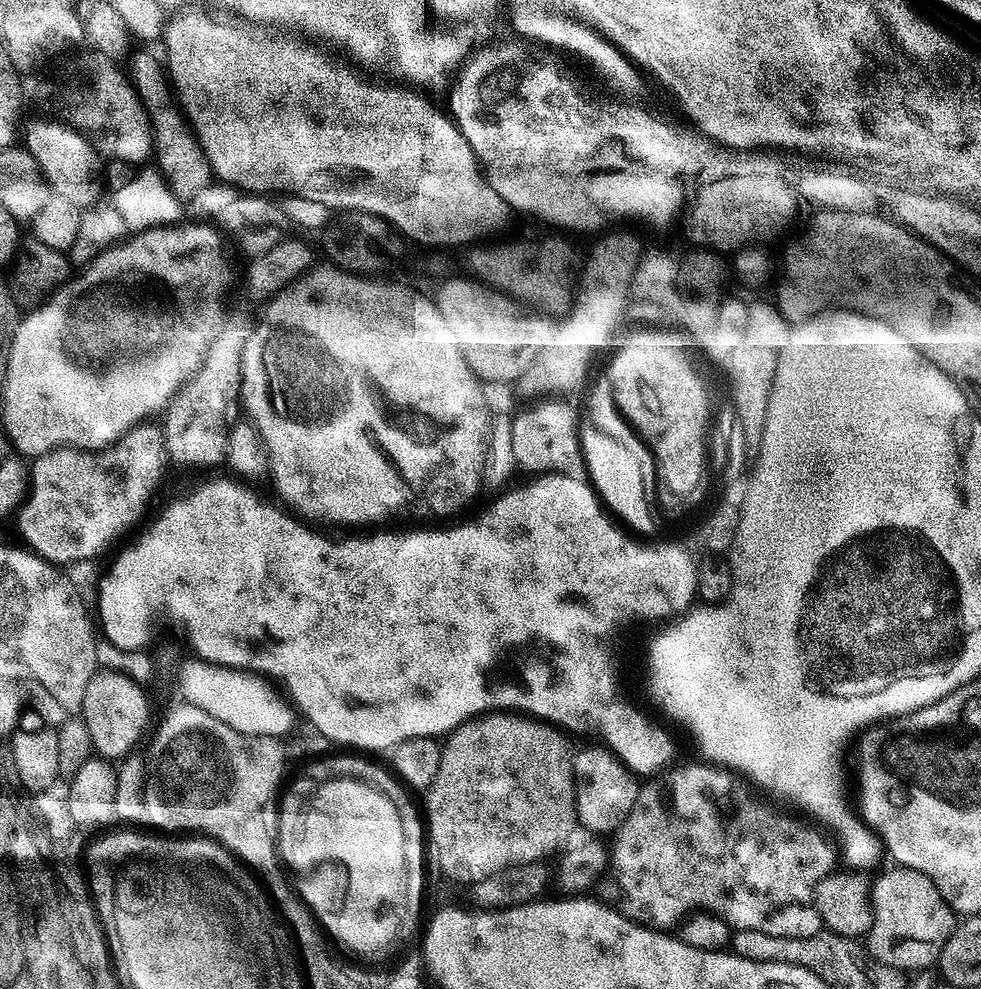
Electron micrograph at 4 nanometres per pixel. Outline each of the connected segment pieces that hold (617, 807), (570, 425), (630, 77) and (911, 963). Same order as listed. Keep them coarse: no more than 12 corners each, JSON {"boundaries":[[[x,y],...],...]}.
{"boundaries":[[[607,746],[572,757],[576,818],[615,833],[641,781]],[[544,398],[512,420],[520,472],[585,467],[576,412]],[[514,20],[529,41],[564,48],[598,69],[605,91],[641,107],[650,86],[615,44],[574,20]],[[925,872],[870,884],[866,948],[891,968],[940,959],[958,916]]]}

